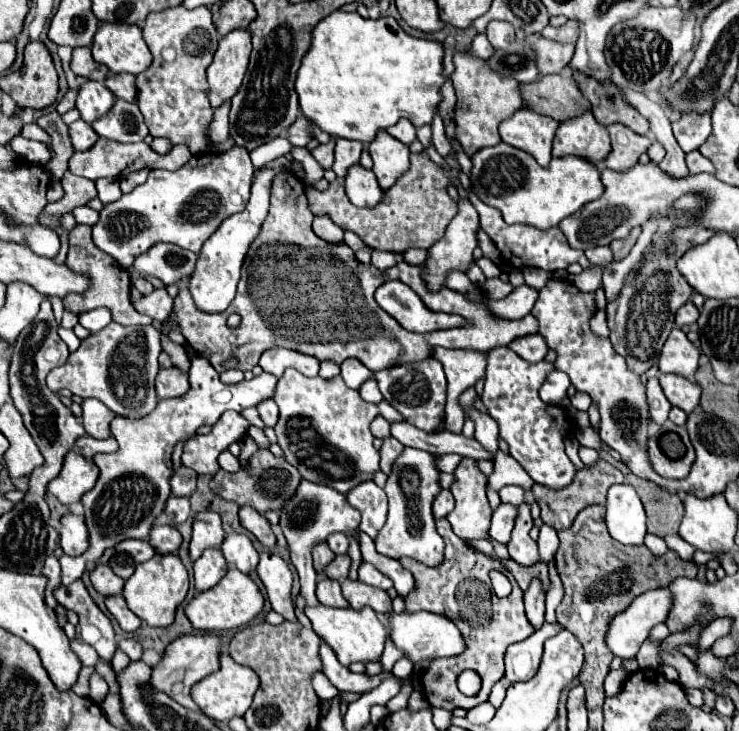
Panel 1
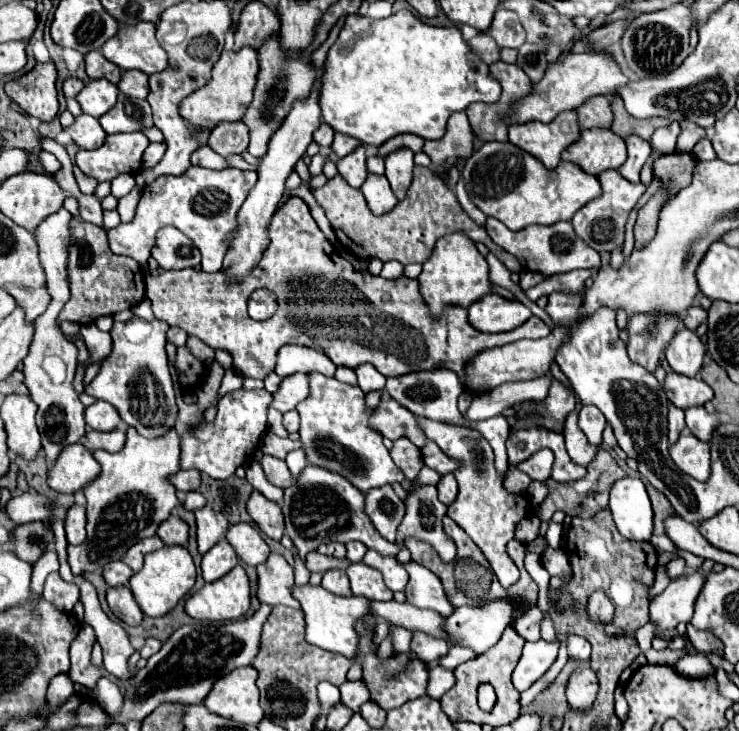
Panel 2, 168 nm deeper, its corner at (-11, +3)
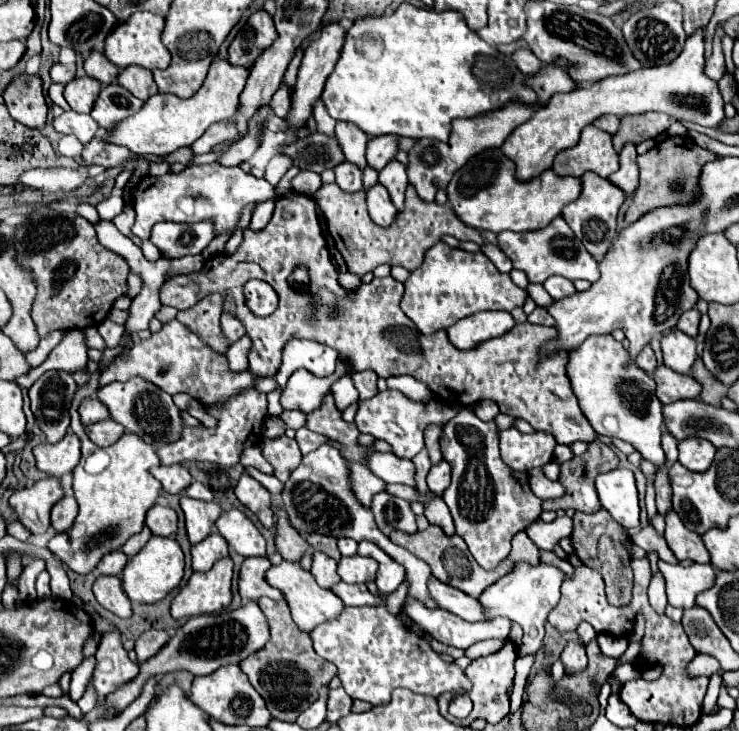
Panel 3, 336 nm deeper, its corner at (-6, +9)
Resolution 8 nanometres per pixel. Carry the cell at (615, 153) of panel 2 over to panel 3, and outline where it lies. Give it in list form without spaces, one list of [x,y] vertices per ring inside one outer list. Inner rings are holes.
[[[585,126],[577,146],[557,154],[553,172],[561,178],[581,176],[585,172],[595,172],[601,178],[609,178],[619,168],[617,154],[611,144],[611,136],[595,126]]]

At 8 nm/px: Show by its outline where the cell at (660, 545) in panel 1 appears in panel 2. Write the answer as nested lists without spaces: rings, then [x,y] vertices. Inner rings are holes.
[[[660,564],[658,570],[656,570],[656,586],[652,586],[652,592],[650,592],[650,598],[654,598],[656,594],[660,594],[670,582],[670,576],[668,576],[668,568],[666,564]]]

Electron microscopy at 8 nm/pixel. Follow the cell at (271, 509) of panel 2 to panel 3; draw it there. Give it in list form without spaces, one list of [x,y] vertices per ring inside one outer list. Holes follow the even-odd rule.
[[[247,472],[241,476],[239,484],[235,486],[235,496],[245,508],[249,508],[259,518],[259,522],[265,528],[271,528],[275,524],[273,512],[271,512],[271,494]]]

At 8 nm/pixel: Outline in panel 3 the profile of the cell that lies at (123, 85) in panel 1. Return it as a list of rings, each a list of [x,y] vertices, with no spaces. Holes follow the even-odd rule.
[[[129,66],[125,70],[121,70],[117,82],[127,88],[133,96],[137,96],[139,100],[147,100],[149,96],[157,94],[157,84],[153,80],[153,72],[139,68],[139,66]]]

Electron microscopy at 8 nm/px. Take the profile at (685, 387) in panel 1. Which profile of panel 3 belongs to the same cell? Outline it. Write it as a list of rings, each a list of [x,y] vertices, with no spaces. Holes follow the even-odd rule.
[[[657,366],[653,380],[657,382],[657,398],[663,404],[671,404],[683,398],[699,398],[701,392],[701,384],[693,380],[693,376],[677,374],[667,366]]]

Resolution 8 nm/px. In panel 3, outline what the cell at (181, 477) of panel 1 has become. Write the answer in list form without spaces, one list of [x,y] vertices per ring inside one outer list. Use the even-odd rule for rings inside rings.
[[[173,464],[173,466],[155,466],[149,470],[151,476],[155,480],[161,482],[163,490],[169,494],[179,494],[183,492],[191,482],[191,474],[187,472],[187,468],[183,468],[181,464]]]

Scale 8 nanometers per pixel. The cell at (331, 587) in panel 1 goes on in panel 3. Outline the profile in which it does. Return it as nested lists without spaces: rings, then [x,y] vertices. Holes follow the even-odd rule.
[[[313,552],[313,564],[311,564],[311,574],[323,588],[335,586],[341,578],[337,574],[337,562],[329,558],[323,552]]]

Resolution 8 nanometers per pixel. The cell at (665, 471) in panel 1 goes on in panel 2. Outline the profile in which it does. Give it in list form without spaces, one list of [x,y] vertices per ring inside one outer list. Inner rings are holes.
[[[682,430],[680,438],[670,446],[670,456],[674,464],[696,480],[706,480],[710,476],[710,446]]]

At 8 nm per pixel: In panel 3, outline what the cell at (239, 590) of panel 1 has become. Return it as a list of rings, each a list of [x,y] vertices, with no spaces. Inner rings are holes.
[[[229,556],[217,560],[207,572],[193,572],[171,600],[171,616],[179,620],[225,610],[231,604],[231,576],[233,562]]]

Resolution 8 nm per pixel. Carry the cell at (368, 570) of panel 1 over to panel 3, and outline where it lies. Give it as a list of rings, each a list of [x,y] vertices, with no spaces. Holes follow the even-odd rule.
[[[367,540],[359,542],[357,554],[377,560],[379,570],[375,584],[381,602],[377,606],[345,606],[335,620],[319,624],[309,634],[315,652],[337,666],[337,676],[343,684],[343,690],[353,700],[363,700],[373,706],[387,704],[395,688],[407,688],[415,694],[427,694],[435,698],[445,692],[469,692],[471,680],[467,680],[465,672],[457,664],[441,660],[441,656],[423,636],[417,636],[413,630],[405,628],[397,614],[389,612],[387,596],[395,592],[405,580],[403,566],[391,560],[387,554],[383,554],[381,548]]]

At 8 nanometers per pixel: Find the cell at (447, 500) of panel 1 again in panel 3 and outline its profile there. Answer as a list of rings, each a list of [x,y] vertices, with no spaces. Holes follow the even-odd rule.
[[[441,460],[439,464],[431,466],[429,474],[427,474],[427,486],[431,492],[435,494],[443,494],[443,490],[451,484],[451,466]]]

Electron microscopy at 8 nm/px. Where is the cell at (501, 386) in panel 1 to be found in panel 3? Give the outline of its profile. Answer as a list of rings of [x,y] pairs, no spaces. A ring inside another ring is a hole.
[[[517,428],[501,432],[501,458],[509,468],[529,472],[553,460],[555,438],[545,432],[523,434]]]

